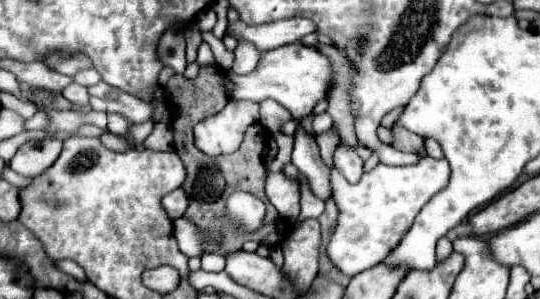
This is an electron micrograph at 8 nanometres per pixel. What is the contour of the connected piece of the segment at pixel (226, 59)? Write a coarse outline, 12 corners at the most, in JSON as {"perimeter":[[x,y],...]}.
{"perimeter":[[211,31],[201,32],[223,69],[232,68],[234,54]]}

